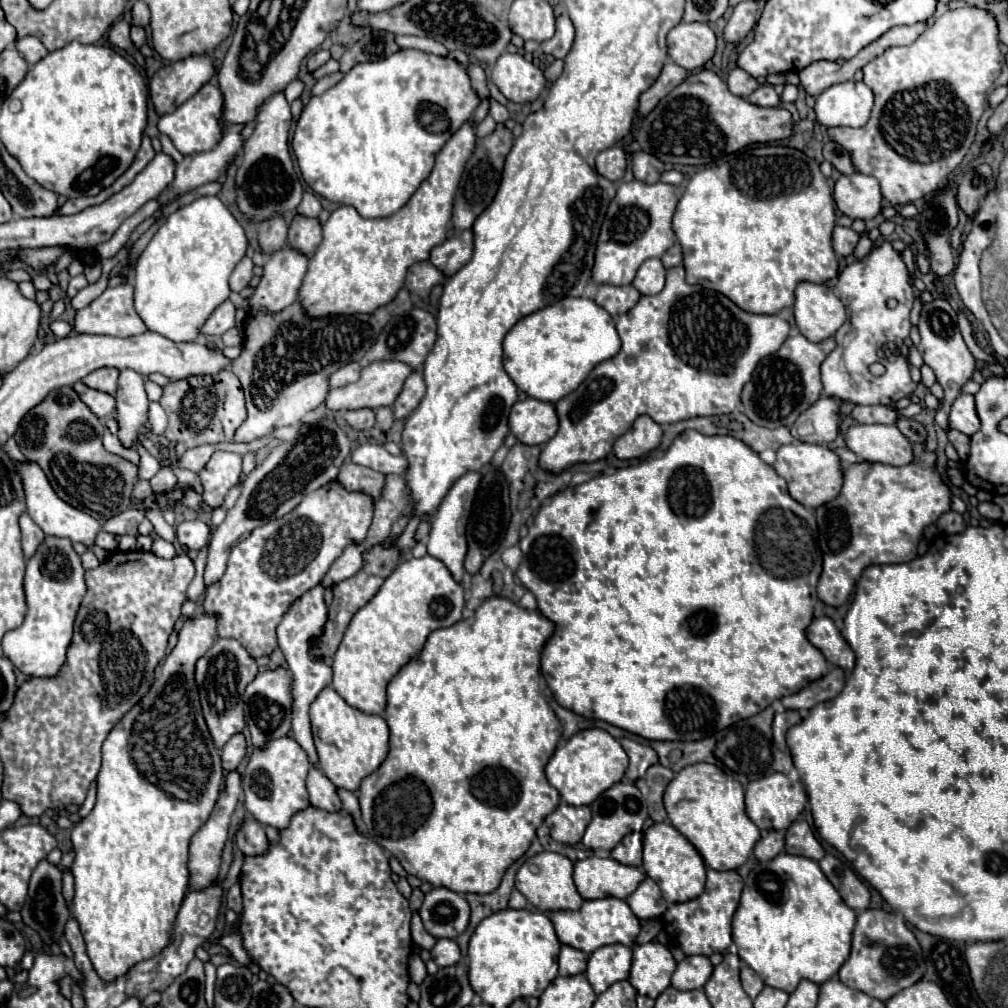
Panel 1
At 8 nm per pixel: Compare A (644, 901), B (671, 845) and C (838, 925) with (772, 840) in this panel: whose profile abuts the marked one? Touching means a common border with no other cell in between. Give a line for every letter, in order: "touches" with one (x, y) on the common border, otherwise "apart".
A: apart
B: apart
C: touches (771, 858)

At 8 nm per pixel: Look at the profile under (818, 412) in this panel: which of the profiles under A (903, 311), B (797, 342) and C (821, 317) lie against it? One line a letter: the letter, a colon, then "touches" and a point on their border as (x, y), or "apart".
A: touches (832, 397)
B: touches (805, 409)
C: apart

